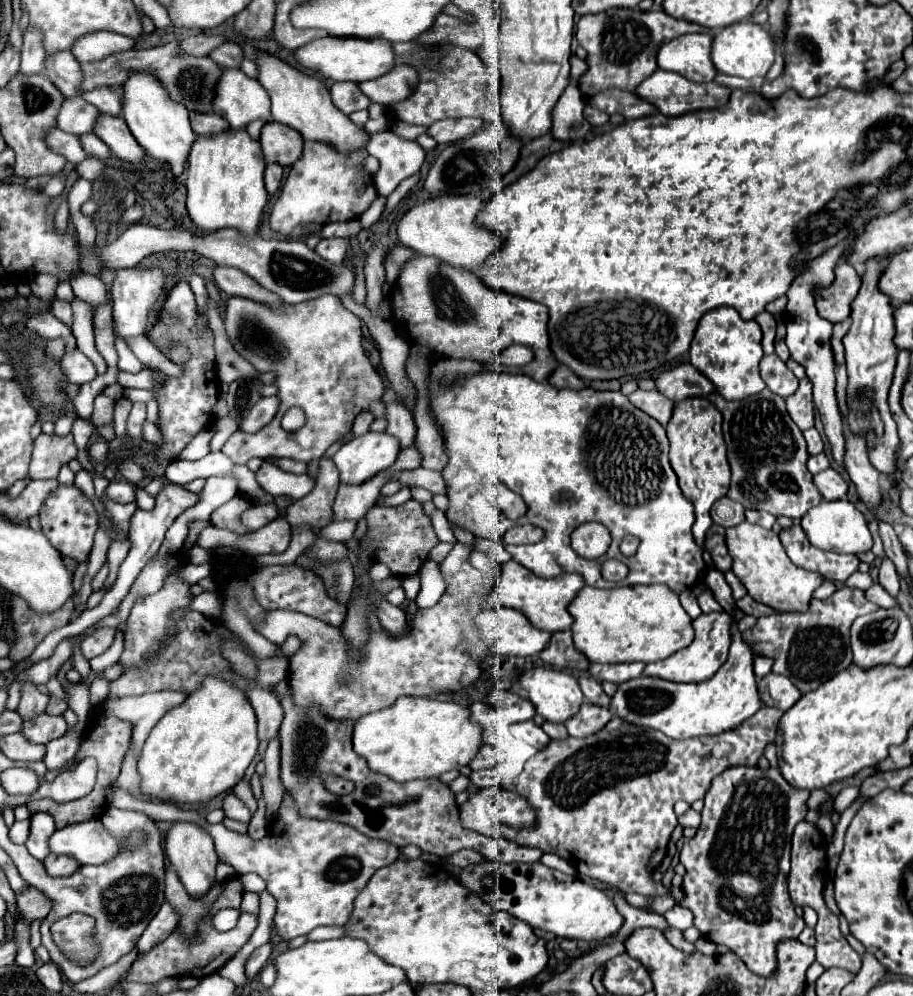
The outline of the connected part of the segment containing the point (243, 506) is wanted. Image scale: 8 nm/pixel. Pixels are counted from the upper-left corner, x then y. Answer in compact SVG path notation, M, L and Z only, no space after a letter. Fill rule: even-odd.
M235 496L231 502L227 502L225 506L221 506L219 510L215 510L211 514L211 524L215 528L227 528L227 530L233 530L233 532L239 532L239 534L245 534L247 530L243 528L243 524L239 522L239 514L243 510L247 510L251 504L249 500L243 500L243 496Z

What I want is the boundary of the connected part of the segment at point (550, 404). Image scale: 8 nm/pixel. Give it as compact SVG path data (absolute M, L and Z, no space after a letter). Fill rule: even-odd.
M479 372L443 390L441 394L435 394L435 414L439 414L443 430L447 430L449 464L447 468L443 468L443 478L447 482L449 496L447 520L459 528L473 532L475 536L489 538L495 542L503 542L505 530L519 522L543 528L545 538L539 544L505 546L513 560L523 564L535 576L555 578L565 572L575 572L585 578L587 586L613 588L619 582L607 582L601 576L601 564L605 560L617 558L629 568L623 586L665 584L675 594L681 594L681 582L683 590L687 590L693 588L697 580L703 580L703 550L699 550L691 536L691 526L695 520L693 506L685 502L677 486L677 476L669 464L669 440L665 428L655 418L639 412L621 392L603 392L593 388L559 390L553 388L549 382L535 382L527 374ZM500 483L517 492L525 500L527 512L519 520L509 520L499 508L491 506L479 492L481 486L485 486L490 487L490 492L494 493ZM585 522L599 522L609 528L613 542L607 552L613 554L603 554L599 560L587 560L571 548L571 532ZM627 534L641 538L641 546L637 554L631 558L625 558L619 552L619 544Z

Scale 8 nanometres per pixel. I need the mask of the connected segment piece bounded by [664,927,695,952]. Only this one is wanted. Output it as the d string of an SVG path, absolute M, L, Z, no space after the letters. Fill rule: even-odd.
M670 927L664 931L664 935L669 943L672 944L675 948L683 952L695 952L695 946L685 940L683 933L680 930Z

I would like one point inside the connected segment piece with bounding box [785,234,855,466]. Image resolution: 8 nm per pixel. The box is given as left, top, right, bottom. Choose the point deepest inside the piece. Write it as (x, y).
(808, 336)

